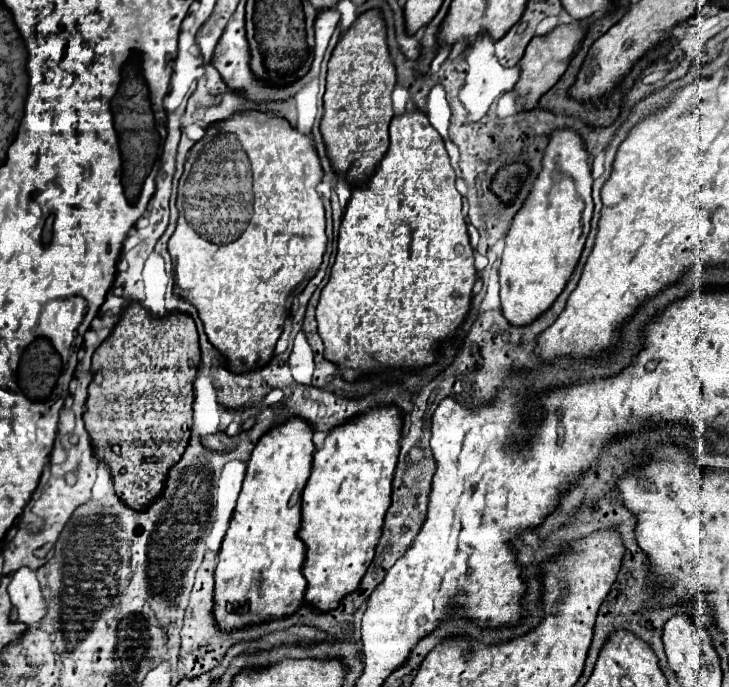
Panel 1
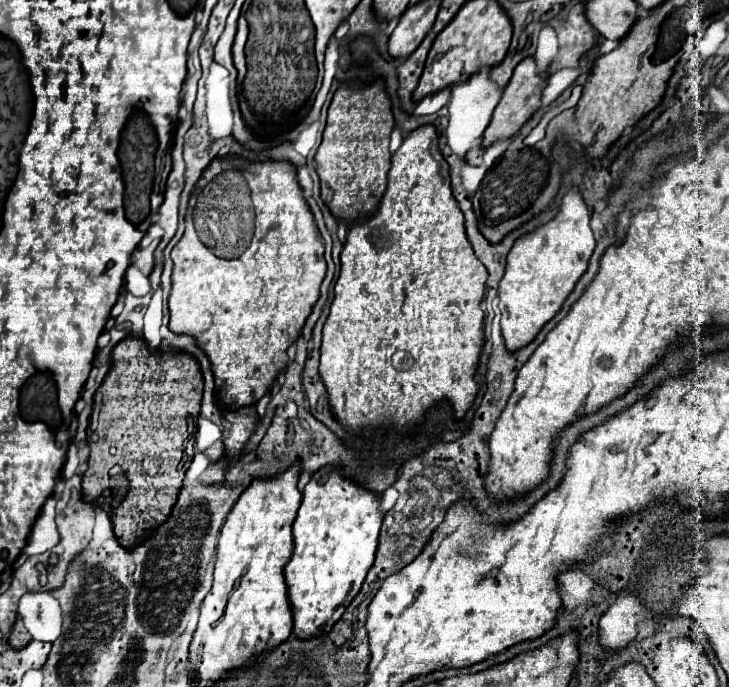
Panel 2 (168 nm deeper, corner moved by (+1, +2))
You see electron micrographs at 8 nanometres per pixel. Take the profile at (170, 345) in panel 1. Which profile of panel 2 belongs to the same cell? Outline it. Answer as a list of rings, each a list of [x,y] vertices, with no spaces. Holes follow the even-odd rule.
[[[127,336],[111,350],[111,366],[109,372],[99,386],[93,398],[93,412],[87,430],[87,442],[91,448],[89,468],[83,474],[83,498],[101,504],[113,520],[115,534],[123,546],[135,544],[135,540],[145,536],[145,530],[155,530],[161,522],[167,520],[177,492],[183,484],[183,476],[193,460],[195,432],[197,432],[197,416],[203,394],[203,376],[199,370],[199,362],[191,358],[191,354],[181,354],[177,350],[157,350],[153,352],[143,338]],[[119,464],[129,480],[129,492],[119,506],[111,506],[115,502],[115,494],[109,486],[109,470]]]

